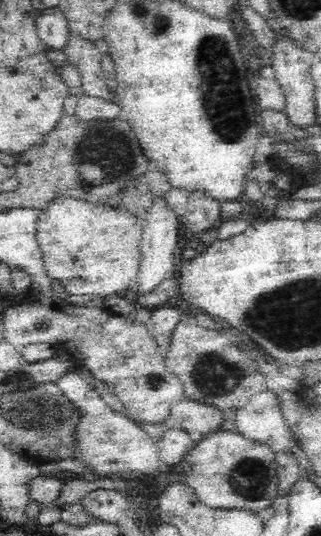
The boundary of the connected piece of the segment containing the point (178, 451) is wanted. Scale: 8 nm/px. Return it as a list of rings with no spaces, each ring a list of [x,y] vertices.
[[[170,426],[157,444],[160,460],[167,465],[181,463],[182,458],[196,445],[197,441],[198,439],[185,427]]]

